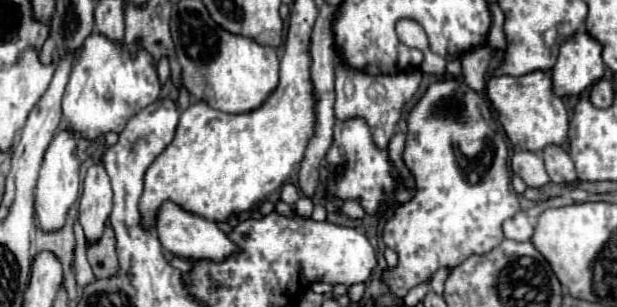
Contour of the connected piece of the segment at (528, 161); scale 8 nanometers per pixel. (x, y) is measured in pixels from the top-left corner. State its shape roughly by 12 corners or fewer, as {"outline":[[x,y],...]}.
{"outline":[[517,151],[511,157],[513,173],[527,187],[549,183],[543,155]]}

